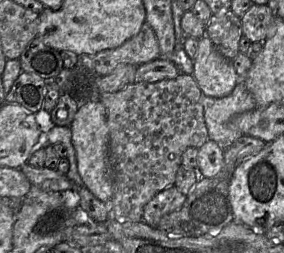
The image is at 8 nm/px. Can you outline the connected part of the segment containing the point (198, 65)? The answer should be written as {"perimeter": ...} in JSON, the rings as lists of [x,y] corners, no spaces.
{"perimeter":[[[207,35],[199,39],[192,75],[202,93],[213,98],[230,95],[240,80],[231,60],[216,50]]]}

